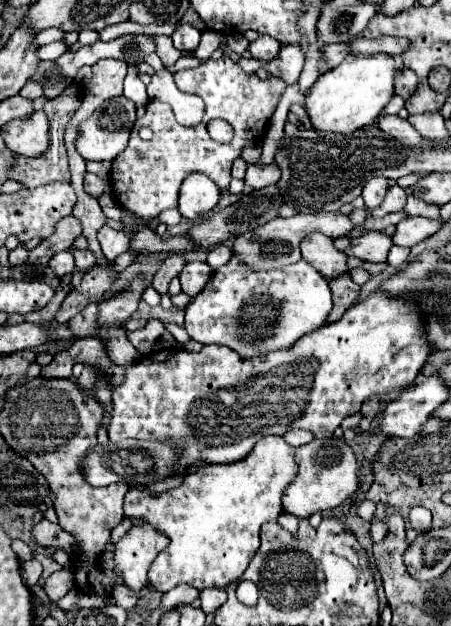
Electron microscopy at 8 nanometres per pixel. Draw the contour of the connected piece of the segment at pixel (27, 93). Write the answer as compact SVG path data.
M26 82L26 86L20 90L20 96L22 98L28 98L28 100L36 100L42 96L42 86L38 82Z

